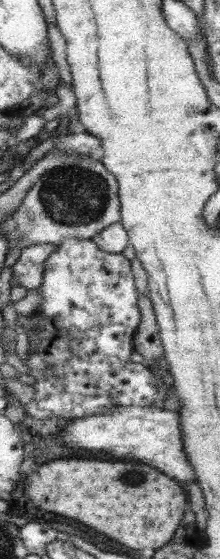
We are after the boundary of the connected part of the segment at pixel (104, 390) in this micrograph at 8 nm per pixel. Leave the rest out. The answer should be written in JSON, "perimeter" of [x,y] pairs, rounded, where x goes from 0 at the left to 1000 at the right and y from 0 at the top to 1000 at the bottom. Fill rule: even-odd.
{"perimeter":[[[309,426],[277,438],[255,440],[245,451],[218,458],[200,470],[200,501],[173,513],[191,526],[191,542],[182,549],[155,553],[155,560],[136,564],[136,590],[118,590],[136,619],[127,619],[127,642],[114,646],[114,655],[136,660],[136,673],[164,678],[164,689],[150,691],[159,705],[145,716],[105,726],[114,741],[164,748],[245,750],[273,748],[373,748],[391,742],[468,739],[477,733],[509,730],[564,730],[582,726],[682,726],[705,716],[714,689],[709,674],[673,657],[645,651],[609,651],[591,646],[600,633],[614,630],[605,623],[605,606],[623,585],[636,580],[636,551],[627,551],[627,531],[636,524],[609,506],[609,492],[591,483],[591,465],[545,454],[509,454],[500,449],[473,449],[418,431],[418,428]]]}

